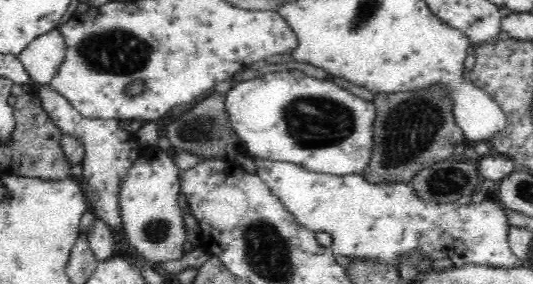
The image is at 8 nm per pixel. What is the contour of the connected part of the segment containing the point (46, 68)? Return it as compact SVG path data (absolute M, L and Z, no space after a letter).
M60 27L38 36L19 54L33 84L48 84L65 58L65 37Z

